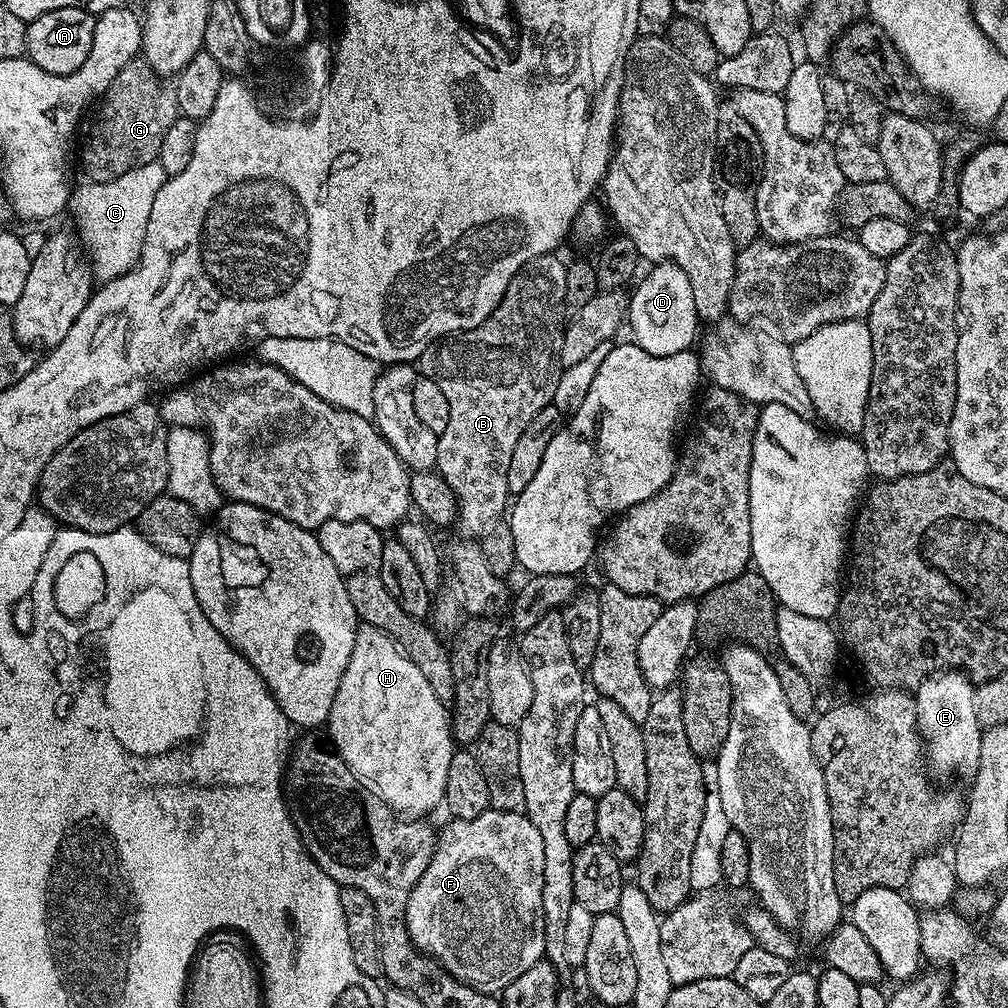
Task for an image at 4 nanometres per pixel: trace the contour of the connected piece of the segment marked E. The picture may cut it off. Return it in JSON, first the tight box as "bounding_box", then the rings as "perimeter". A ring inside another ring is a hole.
{"bounding_box":[916,670,982,782],"perimeter":[[[945,670],[930,676],[916,687],[916,728],[924,742],[926,763],[933,773],[953,772],[958,779],[971,782],[978,770],[978,753],[982,750],[982,725],[974,714],[975,687],[959,670]]]}

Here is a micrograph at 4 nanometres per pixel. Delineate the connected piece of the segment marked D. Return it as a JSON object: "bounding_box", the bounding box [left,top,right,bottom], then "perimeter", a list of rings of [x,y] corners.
{"bounding_box":[626,262,698,356],"perimeter":[[[656,262],[649,268],[652,269],[644,277],[643,275],[639,277],[640,285],[638,280],[630,292],[626,324],[629,329],[632,327],[631,339],[639,348],[646,350],[646,354],[669,356],[687,352],[696,340],[696,324],[698,325],[698,317],[694,310],[694,290],[690,290],[690,278],[686,278],[686,272],[671,262]]]}

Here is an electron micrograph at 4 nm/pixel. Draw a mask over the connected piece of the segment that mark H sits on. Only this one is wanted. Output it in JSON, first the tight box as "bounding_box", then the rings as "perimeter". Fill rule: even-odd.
{"bounding_box":[326,624,454,818],"perimeter":[[[373,624],[357,627],[354,654],[346,662],[346,674],[338,682],[334,706],[326,731],[331,747],[346,762],[346,766],[379,800],[385,800],[392,811],[408,818],[420,818],[431,808],[441,807],[446,790],[446,773],[450,771],[450,758],[454,751],[454,737],[450,727],[450,712],[438,694],[426,682],[422,670],[382,630]]]}

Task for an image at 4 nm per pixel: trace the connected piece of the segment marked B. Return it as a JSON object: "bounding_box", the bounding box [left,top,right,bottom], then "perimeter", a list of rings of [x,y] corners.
{"bounding_box":[418,254,568,538],"perimeter":[[[549,254],[531,260],[514,274],[502,302],[477,328],[465,332],[454,332],[434,341],[420,355],[418,368],[430,377],[446,394],[450,402],[450,422],[446,430],[438,434],[438,458],[435,471],[450,486],[456,499],[458,525],[465,537],[479,538],[487,528],[505,515],[510,504],[508,491],[508,471],[514,446],[522,438],[522,430],[534,422],[534,414],[552,403],[562,371],[560,355],[562,338],[566,327],[566,270],[568,264],[559,260],[559,255]]]}

